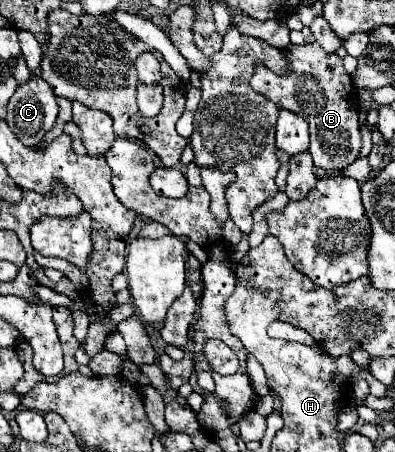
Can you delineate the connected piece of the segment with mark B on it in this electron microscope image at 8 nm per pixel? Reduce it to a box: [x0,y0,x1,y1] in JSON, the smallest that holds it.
[250,43,360,169]

